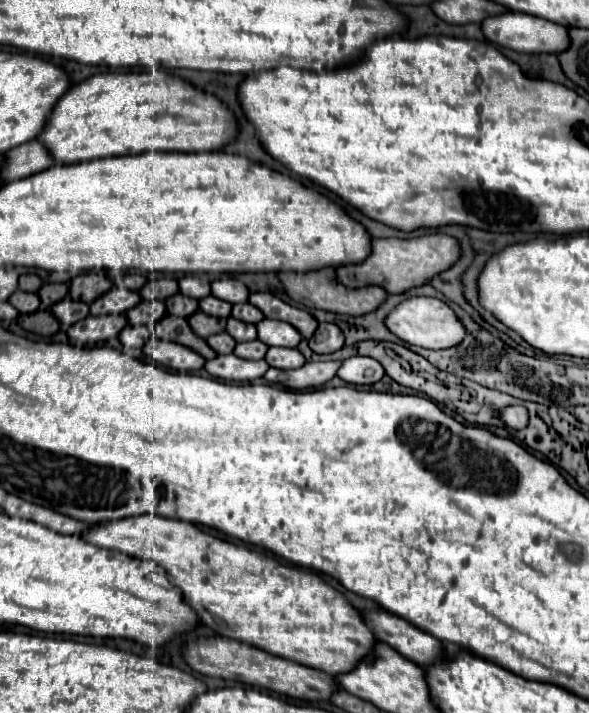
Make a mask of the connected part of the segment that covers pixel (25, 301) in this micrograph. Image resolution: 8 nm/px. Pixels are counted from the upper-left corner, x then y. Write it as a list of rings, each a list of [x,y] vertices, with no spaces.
[[[16,290],[12,296],[10,296],[10,304],[22,312],[22,314],[30,314],[30,312],[36,312],[38,306],[40,306],[40,300],[36,294],[26,294],[22,290]]]

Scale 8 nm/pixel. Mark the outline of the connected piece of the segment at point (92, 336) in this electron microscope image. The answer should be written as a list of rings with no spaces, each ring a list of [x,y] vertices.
[[[108,314],[108,316],[86,316],[78,324],[72,324],[66,334],[74,346],[98,346],[122,332],[128,324],[124,314]]]

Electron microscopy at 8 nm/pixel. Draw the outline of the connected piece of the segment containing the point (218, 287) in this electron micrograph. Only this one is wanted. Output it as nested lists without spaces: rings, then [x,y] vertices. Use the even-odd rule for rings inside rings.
[[[216,278],[216,280],[212,280],[212,296],[218,296],[220,300],[226,300],[230,304],[246,302],[248,294],[250,294],[248,288],[236,278]]]

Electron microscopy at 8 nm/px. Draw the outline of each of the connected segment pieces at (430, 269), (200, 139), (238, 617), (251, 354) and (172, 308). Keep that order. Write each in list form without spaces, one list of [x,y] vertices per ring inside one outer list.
[[[426,234],[418,238],[372,238],[372,250],[366,260],[336,268],[336,280],[348,288],[376,284],[390,294],[402,294],[412,286],[426,284],[434,274],[450,268],[460,256],[456,238],[446,234]]]
[[[150,70],[142,74],[134,74],[134,72],[96,74],[68,88],[52,108],[42,132],[38,134],[38,142],[42,142],[42,146],[56,162],[72,164],[72,162],[84,162],[84,160],[96,160],[108,156],[142,154],[150,150],[210,152],[232,142],[236,138],[236,132],[238,128],[232,120],[232,114],[214,96],[196,90],[194,86],[190,86],[188,82],[176,76],[164,74],[160,70]]]
[[[142,514],[142,516],[92,524],[80,536],[88,544],[94,544],[106,550],[118,550],[132,558],[160,562],[166,574],[172,576],[174,584],[178,584],[184,600],[190,604],[190,608],[196,610],[196,616],[202,624],[206,624],[220,636],[246,642],[274,656],[282,656],[292,662],[336,676],[342,672],[350,672],[350,668],[354,668],[356,662],[362,656],[366,656],[370,648],[376,644],[376,638],[364,626],[358,610],[352,608],[346,602],[346,598],[338,590],[328,586],[320,576],[304,568],[282,564],[280,560],[248,550],[246,546],[238,546],[226,540],[214,538],[198,530],[190,522],[172,520],[158,514]]]
[[[252,340],[252,342],[240,342],[240,344],[236,344],[234,354],[240,356],[240,358],[246,358],[246,360],[260,360],[260,358],[264,358],[266,350],[268,350],[268,346],[264,342]]]
[[[182,294],[170,296],[164,304],[166,304],[166,312],[168,314],[182,316],[182,318],[188,318],[190,314],[194,314],[198,310],[198,302],[196,300],[190,300],[188,296],[182,296]]]

